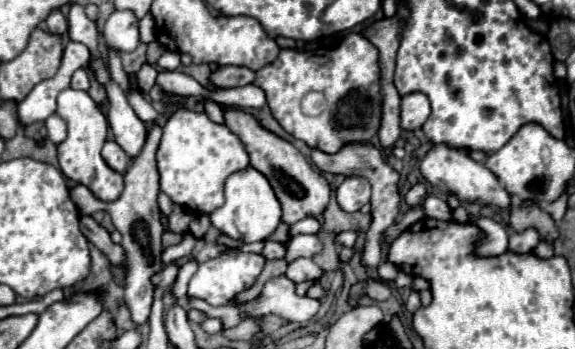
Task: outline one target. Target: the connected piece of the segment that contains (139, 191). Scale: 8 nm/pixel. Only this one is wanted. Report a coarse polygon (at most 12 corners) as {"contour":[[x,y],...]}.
{"contour":[[158,125],[124,173],[102,201],[76,185],[80,213],[108,211],[122,235],[124,303],[148,321],[162,271]]}

